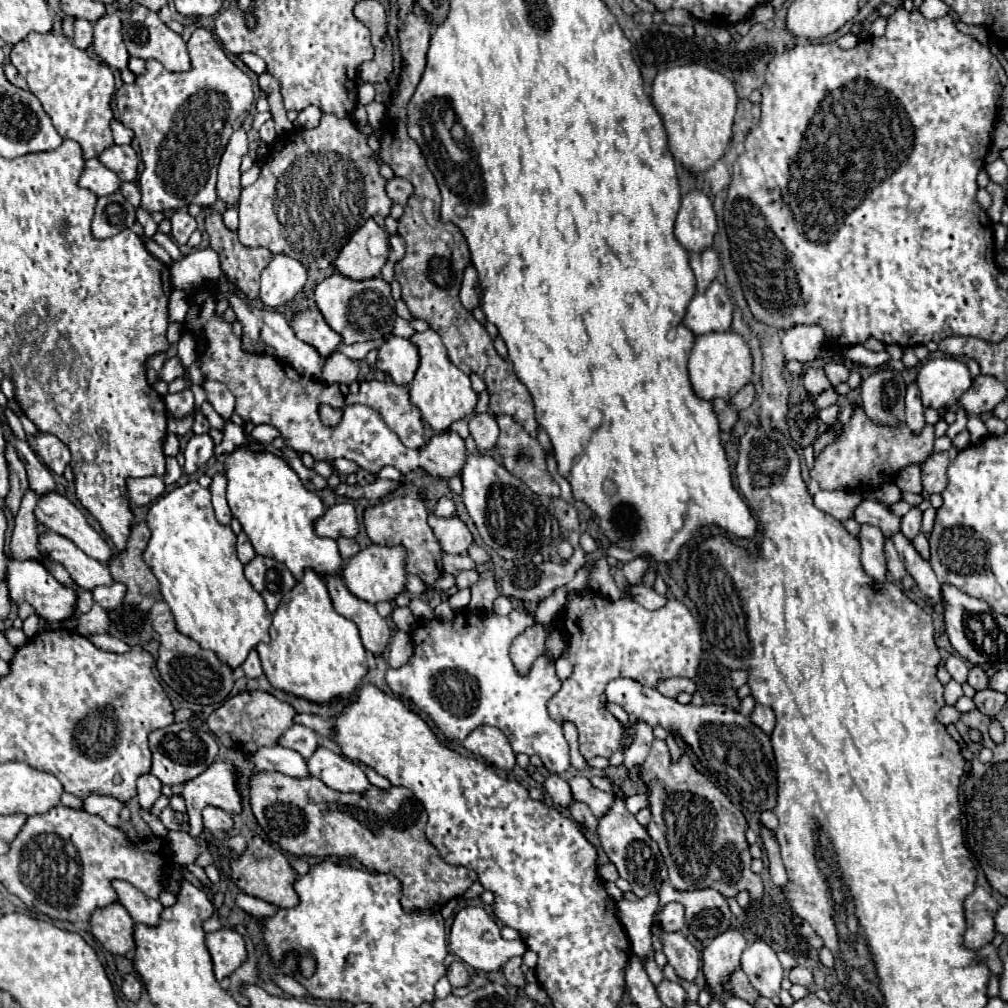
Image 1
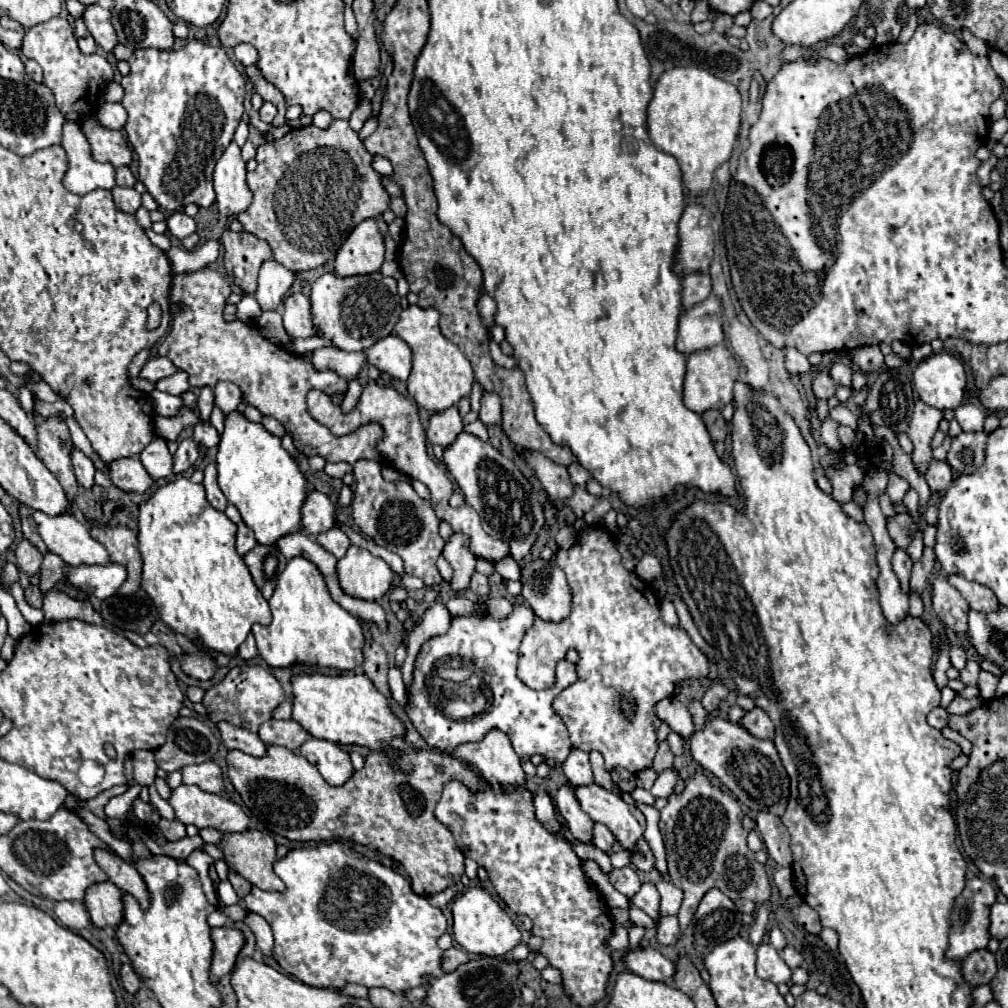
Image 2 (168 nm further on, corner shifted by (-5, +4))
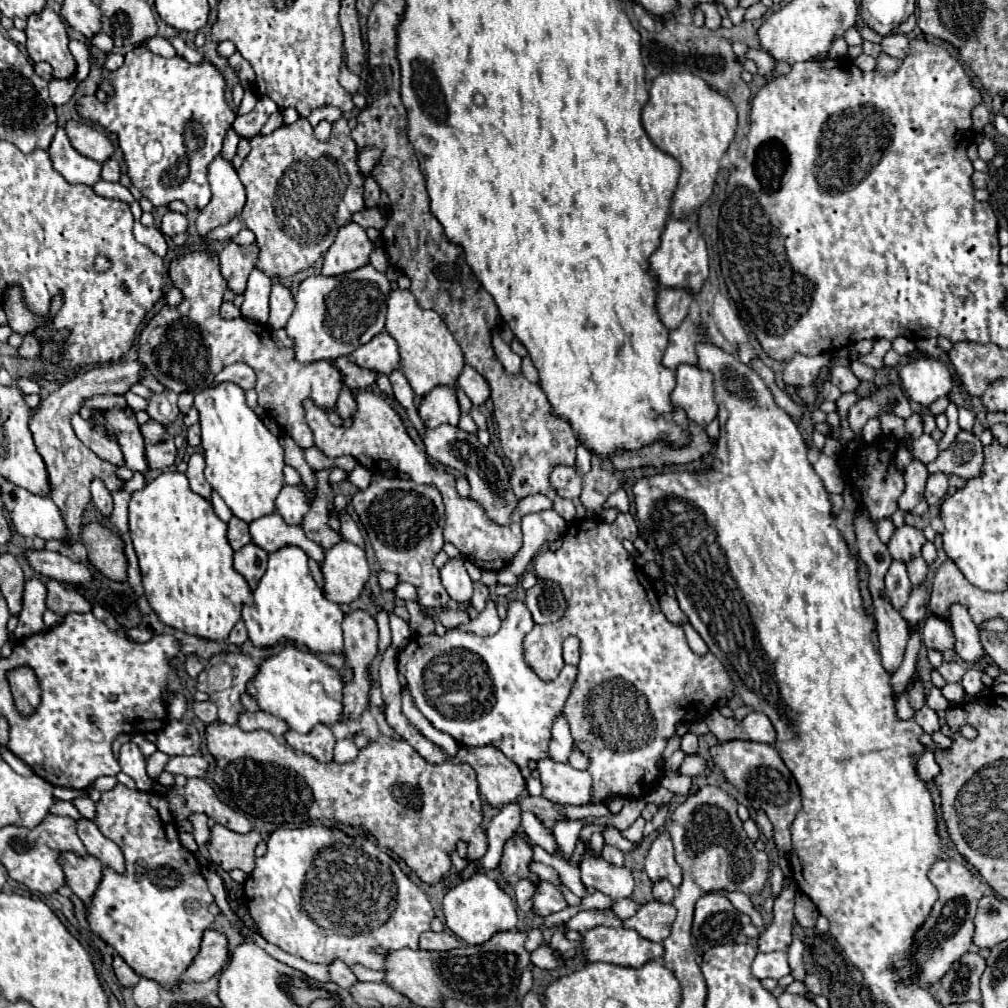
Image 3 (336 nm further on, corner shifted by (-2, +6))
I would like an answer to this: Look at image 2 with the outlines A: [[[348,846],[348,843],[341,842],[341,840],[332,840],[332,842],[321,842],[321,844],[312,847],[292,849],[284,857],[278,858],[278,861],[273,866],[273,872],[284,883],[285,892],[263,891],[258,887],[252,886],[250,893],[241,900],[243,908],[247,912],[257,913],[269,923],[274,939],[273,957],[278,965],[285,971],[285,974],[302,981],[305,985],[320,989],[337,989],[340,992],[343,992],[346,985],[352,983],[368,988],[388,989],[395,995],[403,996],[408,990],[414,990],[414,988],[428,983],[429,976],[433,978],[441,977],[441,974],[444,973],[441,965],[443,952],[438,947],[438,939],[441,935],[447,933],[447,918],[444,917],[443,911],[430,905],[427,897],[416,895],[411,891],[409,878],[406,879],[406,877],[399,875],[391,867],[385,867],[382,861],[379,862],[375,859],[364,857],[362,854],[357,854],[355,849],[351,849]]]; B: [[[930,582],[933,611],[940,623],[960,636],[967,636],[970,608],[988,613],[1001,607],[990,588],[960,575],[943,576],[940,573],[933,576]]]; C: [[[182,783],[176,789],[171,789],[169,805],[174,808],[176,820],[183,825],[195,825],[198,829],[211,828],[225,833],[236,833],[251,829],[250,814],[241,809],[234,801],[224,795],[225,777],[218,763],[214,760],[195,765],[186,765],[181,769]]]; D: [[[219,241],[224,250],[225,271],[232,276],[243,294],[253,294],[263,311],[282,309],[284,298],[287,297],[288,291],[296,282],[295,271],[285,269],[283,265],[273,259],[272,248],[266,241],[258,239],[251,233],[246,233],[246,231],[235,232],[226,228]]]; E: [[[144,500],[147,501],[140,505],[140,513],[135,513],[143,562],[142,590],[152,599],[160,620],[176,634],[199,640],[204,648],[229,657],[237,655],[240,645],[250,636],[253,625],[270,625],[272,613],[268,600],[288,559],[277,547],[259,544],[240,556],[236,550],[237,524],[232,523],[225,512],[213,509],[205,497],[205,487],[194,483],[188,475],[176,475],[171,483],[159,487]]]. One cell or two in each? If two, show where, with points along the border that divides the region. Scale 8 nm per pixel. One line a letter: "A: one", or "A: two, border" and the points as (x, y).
A: one
B: two, border (947, 576), (947, 580), (970, 607)
C: two, border (182, 782), (185, 784), (195, 784), (209, 793), (223, 795)
D: two, border (272, 258), (268, 258), (259, 267), (253, 294)
E: two, border (243, 556), (243, 562), (255, 586), (267, 600)

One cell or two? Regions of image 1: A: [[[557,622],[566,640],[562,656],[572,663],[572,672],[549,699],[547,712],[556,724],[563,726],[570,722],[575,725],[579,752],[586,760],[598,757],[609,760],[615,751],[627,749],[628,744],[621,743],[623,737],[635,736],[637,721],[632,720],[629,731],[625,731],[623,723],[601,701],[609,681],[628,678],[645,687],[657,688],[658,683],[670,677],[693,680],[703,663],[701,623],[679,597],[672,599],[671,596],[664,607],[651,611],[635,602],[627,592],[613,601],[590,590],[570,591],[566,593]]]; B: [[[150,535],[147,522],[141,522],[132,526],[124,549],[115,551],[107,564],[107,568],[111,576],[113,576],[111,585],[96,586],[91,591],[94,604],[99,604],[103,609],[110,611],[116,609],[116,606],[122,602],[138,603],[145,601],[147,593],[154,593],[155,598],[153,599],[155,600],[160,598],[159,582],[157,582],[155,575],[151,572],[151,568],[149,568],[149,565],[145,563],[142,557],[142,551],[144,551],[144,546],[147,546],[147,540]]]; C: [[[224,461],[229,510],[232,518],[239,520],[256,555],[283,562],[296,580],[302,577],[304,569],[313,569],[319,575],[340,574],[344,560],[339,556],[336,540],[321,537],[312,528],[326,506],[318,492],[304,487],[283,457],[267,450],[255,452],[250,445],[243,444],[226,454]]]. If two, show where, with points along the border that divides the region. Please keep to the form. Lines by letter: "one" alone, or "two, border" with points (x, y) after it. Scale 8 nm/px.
A: one
B: two, border (113, 580), (119, 580), (124, 585), (124, 601)
C: one

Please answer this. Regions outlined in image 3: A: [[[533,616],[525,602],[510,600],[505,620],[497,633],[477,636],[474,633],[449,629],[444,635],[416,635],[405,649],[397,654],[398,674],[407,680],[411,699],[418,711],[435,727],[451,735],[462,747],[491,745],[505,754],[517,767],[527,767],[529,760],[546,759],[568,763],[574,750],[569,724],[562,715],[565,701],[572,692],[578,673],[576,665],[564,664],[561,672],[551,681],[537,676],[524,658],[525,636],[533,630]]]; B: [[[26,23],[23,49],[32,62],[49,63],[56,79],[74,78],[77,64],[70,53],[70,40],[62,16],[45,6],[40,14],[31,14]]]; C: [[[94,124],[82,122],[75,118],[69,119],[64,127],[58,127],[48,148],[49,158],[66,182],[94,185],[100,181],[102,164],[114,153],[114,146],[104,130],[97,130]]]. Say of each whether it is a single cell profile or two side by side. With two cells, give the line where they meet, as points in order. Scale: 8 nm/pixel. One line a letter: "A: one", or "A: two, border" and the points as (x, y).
A: two, border (561, 714), (559, 713), (552, 721), (547, 744), (548, 755)
B: one
C: two, border (64, 127), (70, 144), (81, 154), (93, 158), (101, 164)

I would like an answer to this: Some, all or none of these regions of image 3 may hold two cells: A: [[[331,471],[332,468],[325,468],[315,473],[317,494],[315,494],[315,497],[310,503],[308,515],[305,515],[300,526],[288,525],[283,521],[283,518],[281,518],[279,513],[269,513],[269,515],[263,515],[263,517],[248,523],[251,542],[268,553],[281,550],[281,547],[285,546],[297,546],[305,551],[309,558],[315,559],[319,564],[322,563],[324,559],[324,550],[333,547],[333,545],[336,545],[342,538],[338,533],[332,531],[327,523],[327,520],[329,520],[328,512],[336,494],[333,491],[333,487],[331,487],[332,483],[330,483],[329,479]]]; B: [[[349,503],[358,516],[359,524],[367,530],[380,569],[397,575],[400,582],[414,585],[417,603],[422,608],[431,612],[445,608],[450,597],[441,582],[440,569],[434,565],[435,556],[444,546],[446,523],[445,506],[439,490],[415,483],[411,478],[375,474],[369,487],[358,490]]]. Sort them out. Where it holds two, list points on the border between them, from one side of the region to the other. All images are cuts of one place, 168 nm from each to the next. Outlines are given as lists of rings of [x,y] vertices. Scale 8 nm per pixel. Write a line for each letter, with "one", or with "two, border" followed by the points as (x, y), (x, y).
A: two, border (300, 525), (303, 532), (323, 550)
B: one

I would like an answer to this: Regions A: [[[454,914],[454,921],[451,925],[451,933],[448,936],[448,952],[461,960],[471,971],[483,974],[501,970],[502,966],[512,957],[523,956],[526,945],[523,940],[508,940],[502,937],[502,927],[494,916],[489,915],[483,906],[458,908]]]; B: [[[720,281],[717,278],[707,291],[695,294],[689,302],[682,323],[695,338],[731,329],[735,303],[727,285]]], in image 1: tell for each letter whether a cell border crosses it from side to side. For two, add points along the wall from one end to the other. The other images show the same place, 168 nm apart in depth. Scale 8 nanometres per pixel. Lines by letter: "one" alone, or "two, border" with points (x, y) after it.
A: one
B: one

